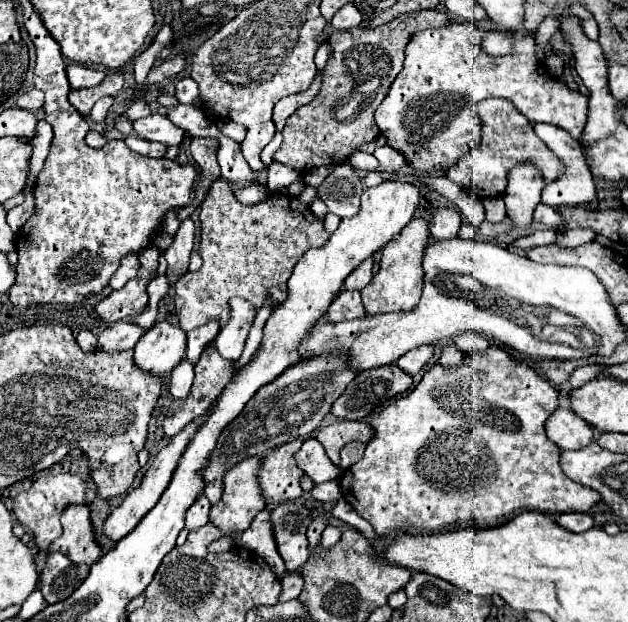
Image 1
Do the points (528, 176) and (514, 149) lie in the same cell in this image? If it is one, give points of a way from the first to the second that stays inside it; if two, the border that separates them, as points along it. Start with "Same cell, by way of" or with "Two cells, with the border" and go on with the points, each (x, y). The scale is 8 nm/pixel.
Two cells, with the border (502, 197), (507, 189), (509, 172), (515, 166), (523, 164), (534, 166), (537, 170), (540, 170), (546, 185)

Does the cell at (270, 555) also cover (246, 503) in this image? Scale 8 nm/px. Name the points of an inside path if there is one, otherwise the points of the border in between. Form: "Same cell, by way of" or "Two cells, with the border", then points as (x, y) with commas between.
Two cells, with the border (229, 537), (230, 533), (240, 533), (241, 530), (246, 530), (251, 525), (251, 522), (255, 519), (255, 516), (261, 510), (264, 510), (269, 506)

